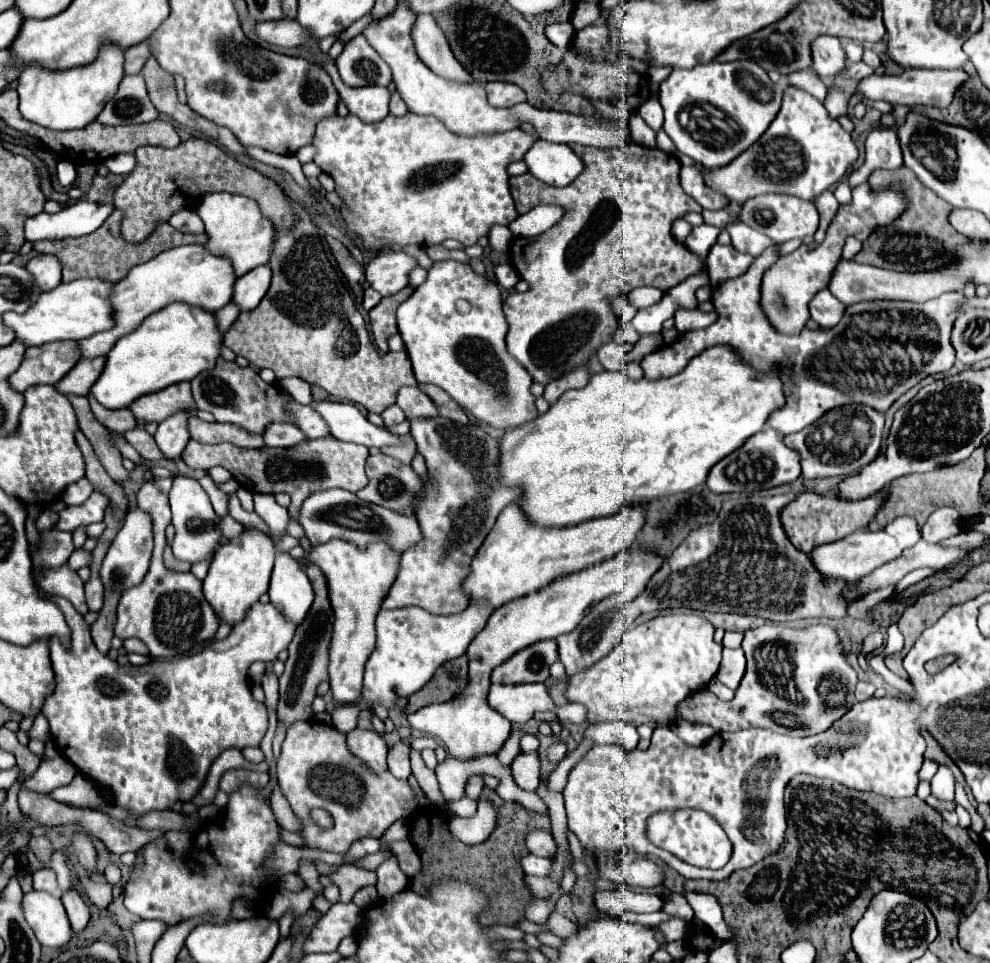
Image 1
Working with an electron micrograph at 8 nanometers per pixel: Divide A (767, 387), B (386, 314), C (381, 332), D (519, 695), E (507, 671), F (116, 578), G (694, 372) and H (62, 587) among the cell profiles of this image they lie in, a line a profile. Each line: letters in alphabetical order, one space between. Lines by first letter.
A G
B C
D
E
F
H

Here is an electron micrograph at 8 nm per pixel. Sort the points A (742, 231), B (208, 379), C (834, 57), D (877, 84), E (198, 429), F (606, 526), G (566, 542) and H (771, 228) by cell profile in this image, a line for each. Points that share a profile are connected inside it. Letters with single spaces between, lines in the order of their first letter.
A
B
C
D
E
F G
H

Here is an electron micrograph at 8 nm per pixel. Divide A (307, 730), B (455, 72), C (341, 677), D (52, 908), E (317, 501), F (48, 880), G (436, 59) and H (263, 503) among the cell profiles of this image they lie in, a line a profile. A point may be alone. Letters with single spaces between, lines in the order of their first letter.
A
B G
C
D
E
F
H

